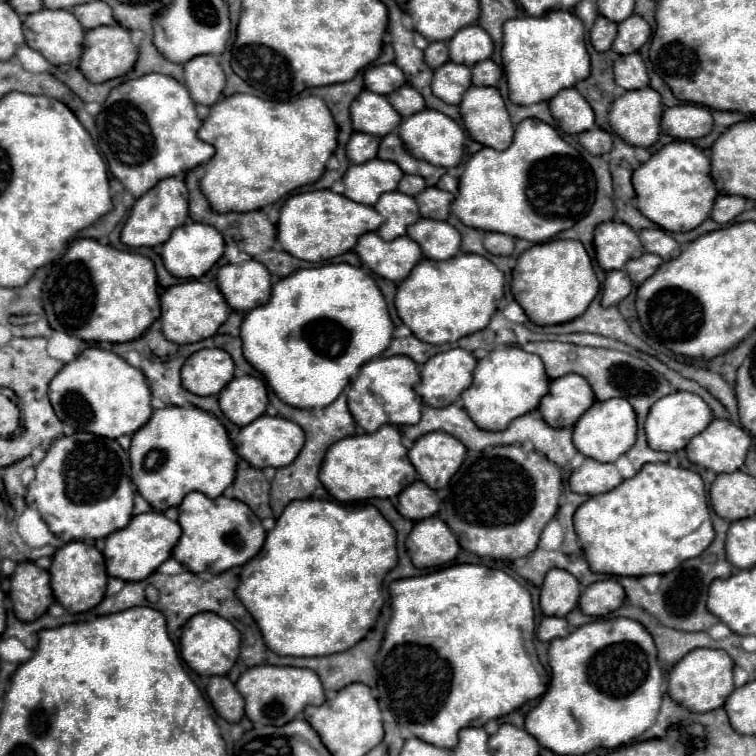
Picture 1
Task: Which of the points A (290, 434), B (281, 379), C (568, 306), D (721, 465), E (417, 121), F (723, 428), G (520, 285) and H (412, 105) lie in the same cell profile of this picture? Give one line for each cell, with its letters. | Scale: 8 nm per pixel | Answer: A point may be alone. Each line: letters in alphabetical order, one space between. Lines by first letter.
A
B
C G
D F
E
H

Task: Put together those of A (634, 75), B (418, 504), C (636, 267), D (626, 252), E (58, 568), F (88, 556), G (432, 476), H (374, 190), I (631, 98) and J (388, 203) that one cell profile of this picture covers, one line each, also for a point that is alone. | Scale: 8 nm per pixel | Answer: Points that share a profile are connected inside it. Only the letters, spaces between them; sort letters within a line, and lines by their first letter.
A
B
C
D
E F
G
H
I
J

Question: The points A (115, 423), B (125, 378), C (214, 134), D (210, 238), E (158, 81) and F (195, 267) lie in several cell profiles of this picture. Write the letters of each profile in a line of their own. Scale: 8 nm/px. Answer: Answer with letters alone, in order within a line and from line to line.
A B
C
D F
E

